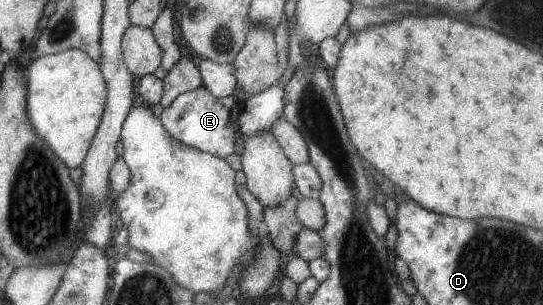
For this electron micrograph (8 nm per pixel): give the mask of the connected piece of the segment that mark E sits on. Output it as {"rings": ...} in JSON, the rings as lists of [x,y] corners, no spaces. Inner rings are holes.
{"rings":[[[200,86],[190,92],[179,94],[162,110],[159,114],[160,122],[164,130],[170,134],[174,140],[178,140],[183,145],[202,153],[224,158],[234,152],[234,143],[237,137],[242,137],[238,132],[238,126],[234,118],[230,118],[230,104],[238,104],[239,101],[234,96],[228,95],[222,99],[214,98],[204,88]],[[224,104],[228,104],[228,108]]]}

